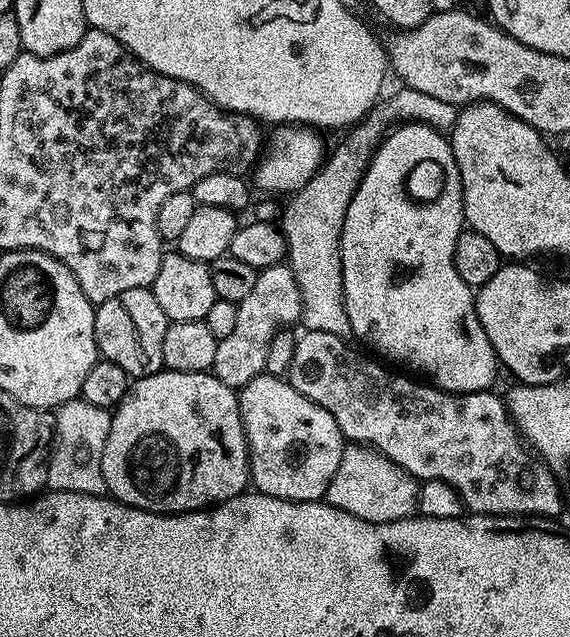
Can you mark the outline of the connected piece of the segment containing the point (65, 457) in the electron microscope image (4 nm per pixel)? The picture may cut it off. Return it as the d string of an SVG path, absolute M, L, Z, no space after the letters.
M67 401L55 410L54 452L48 458L48 484L52 491L74 491L90 495L105 492L102 475L102 451L110 435L112 413L90 401Z

